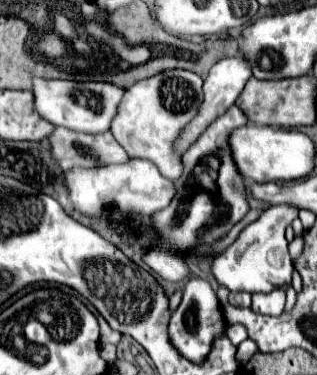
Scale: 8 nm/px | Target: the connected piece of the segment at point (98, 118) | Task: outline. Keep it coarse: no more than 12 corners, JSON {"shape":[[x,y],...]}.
{"shape":[[32,79],[34,109],[54,127],[104,133],[124,89]]}

